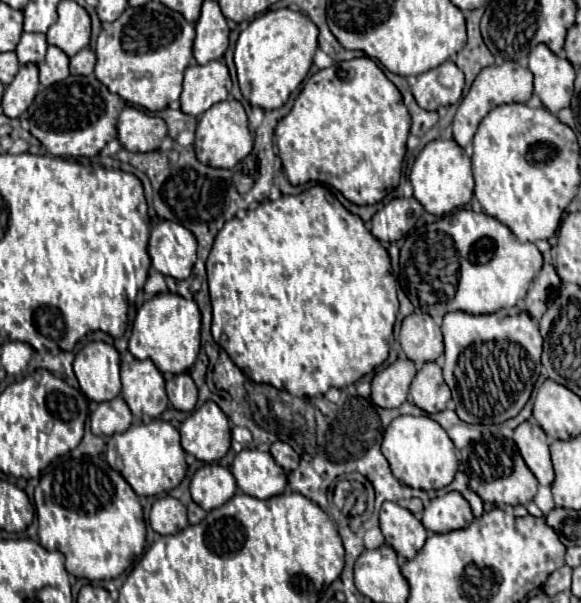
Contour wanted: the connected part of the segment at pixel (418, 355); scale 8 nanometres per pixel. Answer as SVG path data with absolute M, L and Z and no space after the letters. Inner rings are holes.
M422 312L404 318L400 330L400 344L404 354L416 366L432 362L444 352L444 338L440 326L436 326L434 320Z

